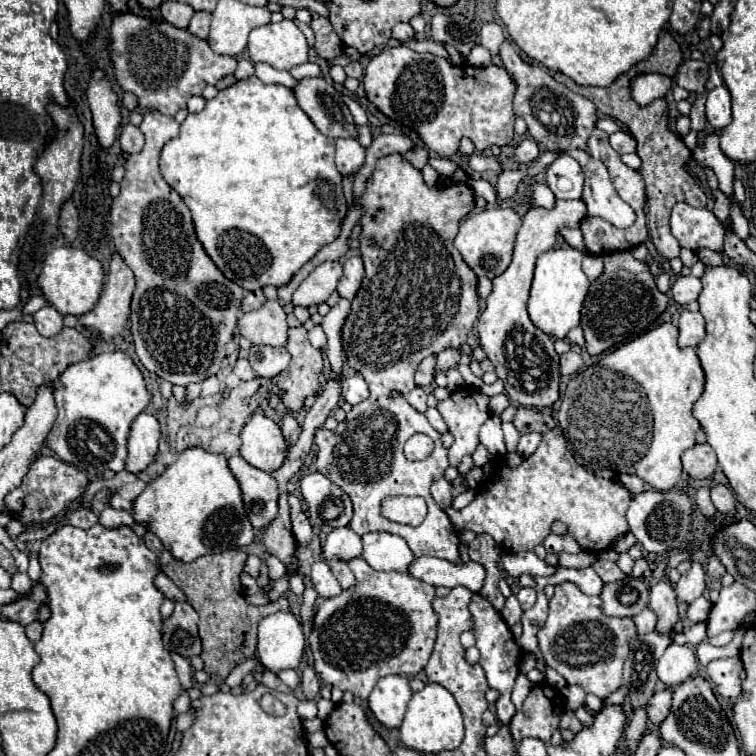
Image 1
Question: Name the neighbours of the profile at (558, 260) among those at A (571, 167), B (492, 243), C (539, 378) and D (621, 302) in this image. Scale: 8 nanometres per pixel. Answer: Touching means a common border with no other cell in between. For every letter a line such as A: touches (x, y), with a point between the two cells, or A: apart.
A: apart
B: apart
C: touches (529, 294)
D: touches (582, 303)

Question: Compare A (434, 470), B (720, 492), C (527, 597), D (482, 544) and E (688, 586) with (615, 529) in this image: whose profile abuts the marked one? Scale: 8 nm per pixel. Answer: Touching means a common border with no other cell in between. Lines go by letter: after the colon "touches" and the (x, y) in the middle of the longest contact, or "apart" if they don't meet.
A: touches (452, 522)
B: apart
C: apart
D: touches (493, 539)
E: apart

